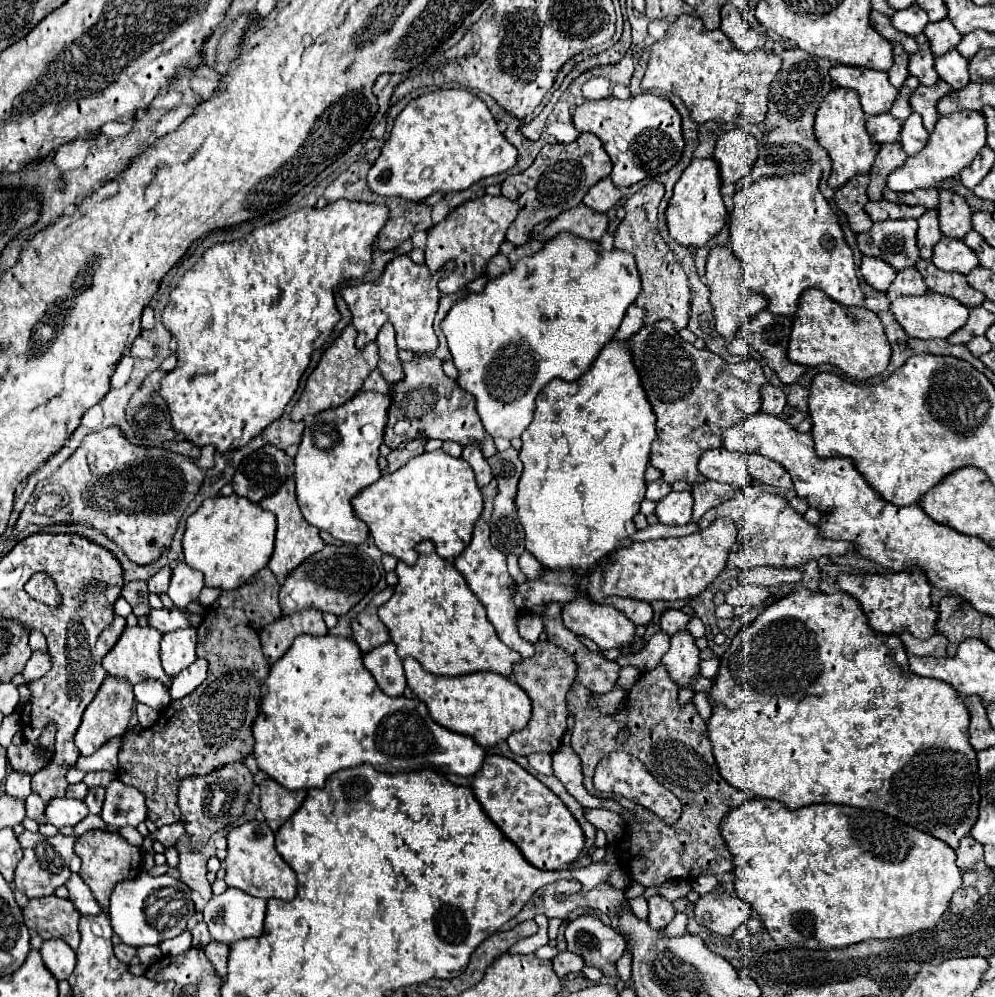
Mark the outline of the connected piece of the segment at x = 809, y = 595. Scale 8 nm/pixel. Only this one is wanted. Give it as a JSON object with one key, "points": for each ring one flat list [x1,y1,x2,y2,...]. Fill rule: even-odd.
{"points":[[797,588,789,596,781,598,779,602,771,604,763,614,759,614,751,624,747,624,737,638,733,638,727,652,721,656,719,676,709,692,713,700,713,716,709,718,709,740,713,744,713,754,719,766,721,776,755,796,761,798,775,798,781,800,787,808,801,808,819,802,833,802,845,804,855,808,871,808,881,810,889,816,903,820,905,824,931,834,951,848,959,846,959,840,969,834,973,824,977,822,979,810,979,772,977,772,977,754,969,744,969,710,965,708,963,700,949,688,949,684,941,680,919,678,907,666,907,652,901,644,899,636,881,636,869,628,861,604,849,596,847,592,825,594,825,592,811,592,807,588]]}

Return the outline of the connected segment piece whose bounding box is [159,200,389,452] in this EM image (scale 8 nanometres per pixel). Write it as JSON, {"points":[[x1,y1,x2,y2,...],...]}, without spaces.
{"points":[[337,200,333,204,327,204,325,208,313,208,313,206,301,208,297,212,287,214,285,218,281,218,277,222,255,228,245,238,239,238,233,242,221,242,221,244,215,244,209,250,205,250,205,254,199,258,199,262,183,274,177,288,171,292,169,302,163,310,163,318,161,318,165,328,177,338,177,356,179,356,177,366,161,380,161,392,159,392,161,396,165,396,165,402,169,404,173,428,197,446,213,444,219,452,227,452,227,450,245,446,253,436,257,436,263,428,267,428,273,420,277,420,283,414,285,406,289,404,291,396,295,394,299,380,311,362,311,354,329,342,329,338,333,336,333,328,341,320,341,314,335,304,333,288,341,280,361,278,369,270,369,266,373,262,373,242,375,242,377,234,381,232,381,228,387,224,387,220,389,220,389,208,385,208,385,204,379,206,379,204]]}

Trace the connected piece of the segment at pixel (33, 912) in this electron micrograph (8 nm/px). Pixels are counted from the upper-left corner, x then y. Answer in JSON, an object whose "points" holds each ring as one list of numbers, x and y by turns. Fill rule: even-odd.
{"points":[[33,898,23,908,23,916,27,922,27,928,37,930,37,934,45,940,49,938,61,938,65,940,73,950,79,946,79,920,81,912,75,908,75,904,69,898]]}

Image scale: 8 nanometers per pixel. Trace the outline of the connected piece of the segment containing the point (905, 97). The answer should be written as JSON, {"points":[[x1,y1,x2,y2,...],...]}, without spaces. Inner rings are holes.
{"points":[[909,76,907,80,905,80,905,84,901,86,901,90,899,90,899,96,897,96,897,100,893,102,893,106,891,106,891,114,897,118,897,120,907,120,907,116,911,114,911,106,909,106,909,96,913,94,913,90,919,86,919,80,915,78,915,76]]}

